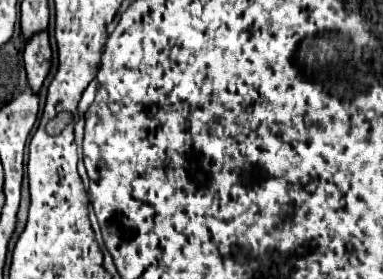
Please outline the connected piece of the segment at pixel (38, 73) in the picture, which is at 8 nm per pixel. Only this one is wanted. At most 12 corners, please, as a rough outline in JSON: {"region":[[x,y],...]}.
{"region":[[48,31],[34,33],[24,51],[28,85],[38,93],[52,49]]}

